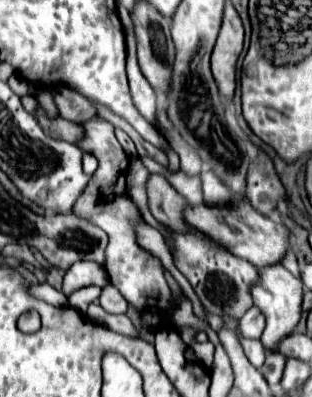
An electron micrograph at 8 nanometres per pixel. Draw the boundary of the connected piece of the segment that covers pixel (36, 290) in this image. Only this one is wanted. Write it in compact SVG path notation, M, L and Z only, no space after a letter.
M29 284L27 286L27 292L31 294L31 296L35 296L37 300L43 300L43 302L47 302L47 304L53 304L53 306L65 306L67 304L67 298L61 294L61 292L57 292L53 286L49 286L49 284Z

